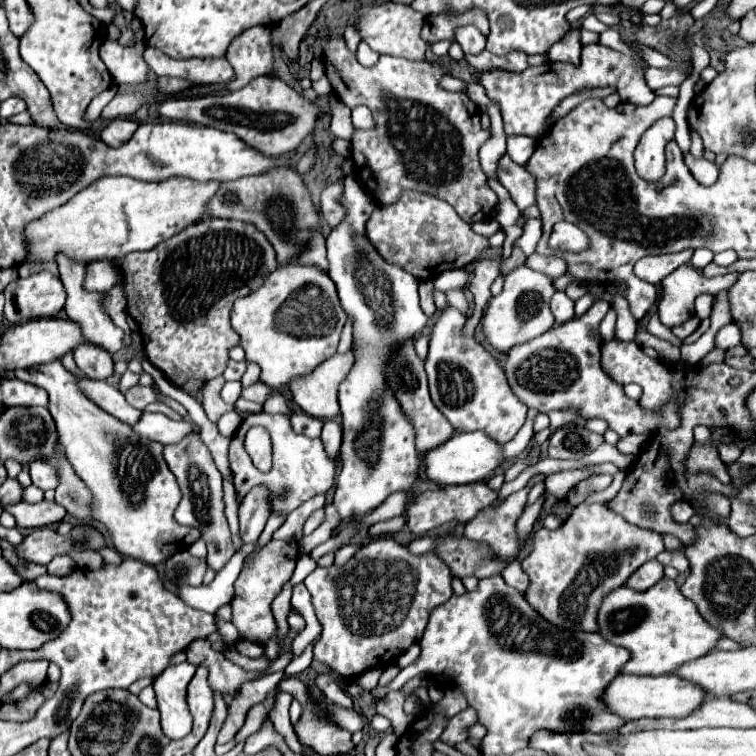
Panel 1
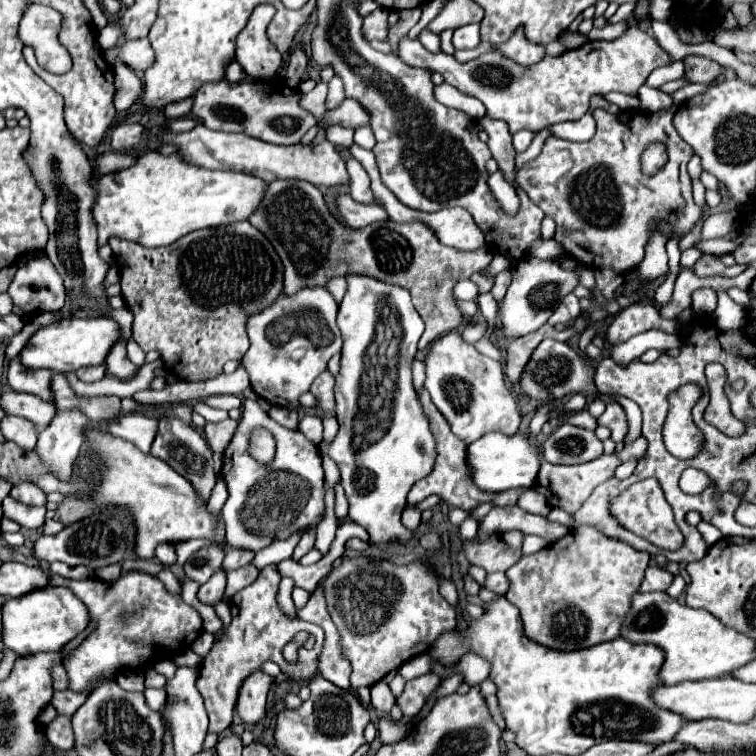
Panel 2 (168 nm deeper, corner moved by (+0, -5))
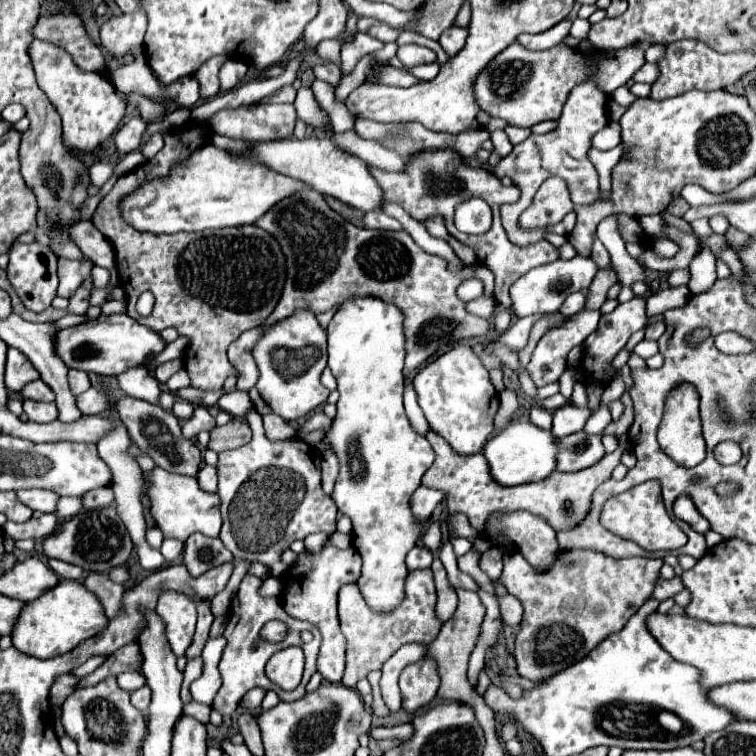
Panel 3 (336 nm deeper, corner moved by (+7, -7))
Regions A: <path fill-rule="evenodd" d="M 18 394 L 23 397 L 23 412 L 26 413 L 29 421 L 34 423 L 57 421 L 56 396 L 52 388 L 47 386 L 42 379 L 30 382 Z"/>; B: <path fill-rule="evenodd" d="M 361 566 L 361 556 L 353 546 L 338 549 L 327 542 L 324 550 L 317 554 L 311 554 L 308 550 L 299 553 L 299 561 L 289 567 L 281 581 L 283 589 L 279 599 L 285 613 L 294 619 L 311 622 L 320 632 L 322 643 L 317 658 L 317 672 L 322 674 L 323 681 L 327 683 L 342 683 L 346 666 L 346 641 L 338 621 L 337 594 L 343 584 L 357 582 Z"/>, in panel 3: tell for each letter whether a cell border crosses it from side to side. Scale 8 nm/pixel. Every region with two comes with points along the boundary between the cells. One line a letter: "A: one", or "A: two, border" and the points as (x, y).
A: two, border (23, 398), (28, 397), (37, 401), (54, 403)
B: one

